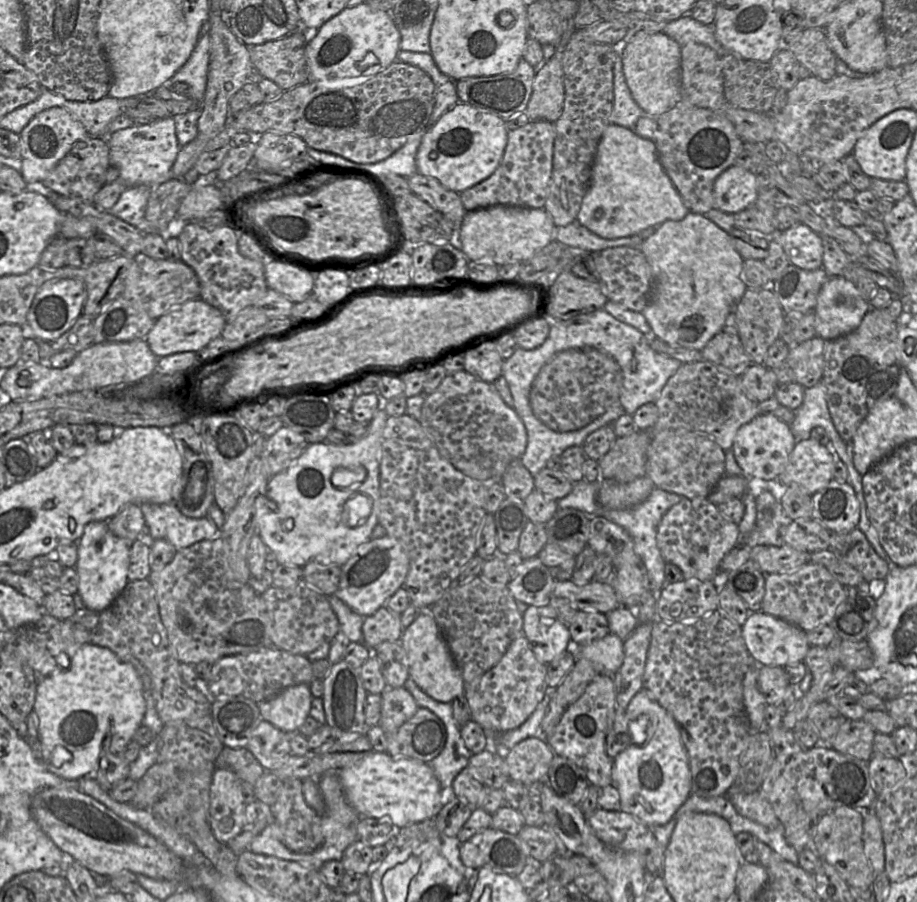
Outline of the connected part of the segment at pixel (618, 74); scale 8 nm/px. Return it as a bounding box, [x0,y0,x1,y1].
[611,40,646,129]

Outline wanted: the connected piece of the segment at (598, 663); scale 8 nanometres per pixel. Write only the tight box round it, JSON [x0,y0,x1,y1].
[574,633,624,674]

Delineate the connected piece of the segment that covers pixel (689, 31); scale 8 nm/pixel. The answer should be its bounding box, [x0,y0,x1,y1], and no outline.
[663,14,732,57]

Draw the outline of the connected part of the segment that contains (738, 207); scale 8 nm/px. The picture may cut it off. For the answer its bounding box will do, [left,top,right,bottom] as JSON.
[714,165,758,214]

